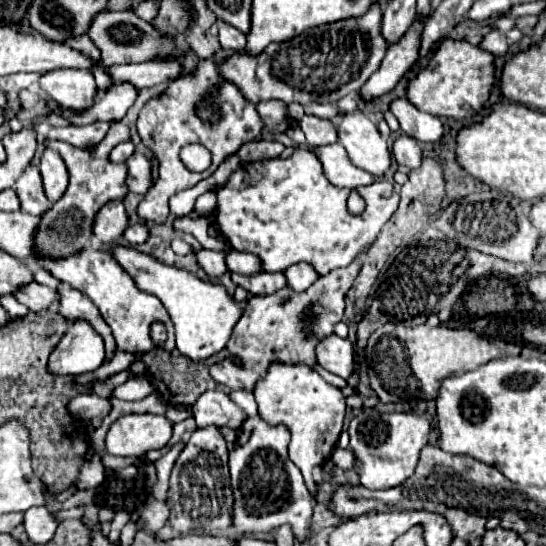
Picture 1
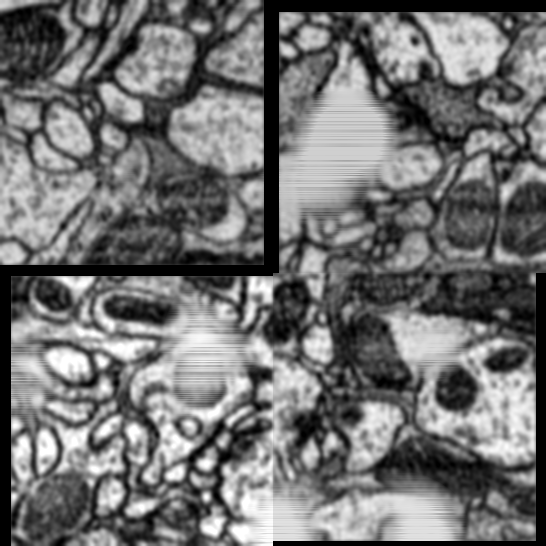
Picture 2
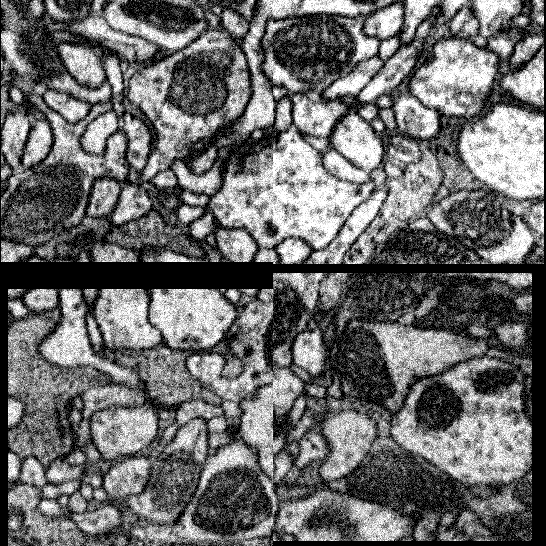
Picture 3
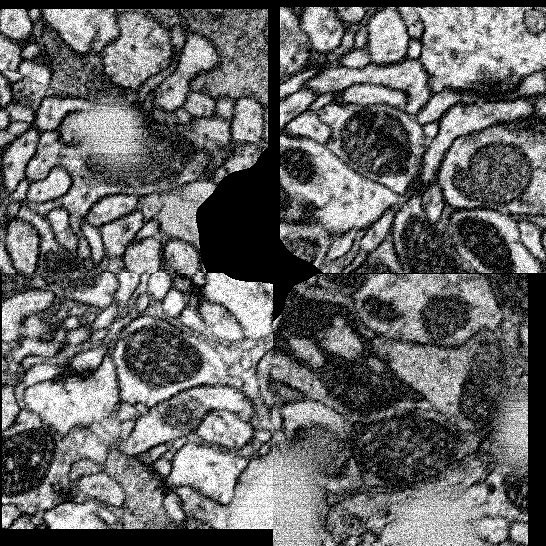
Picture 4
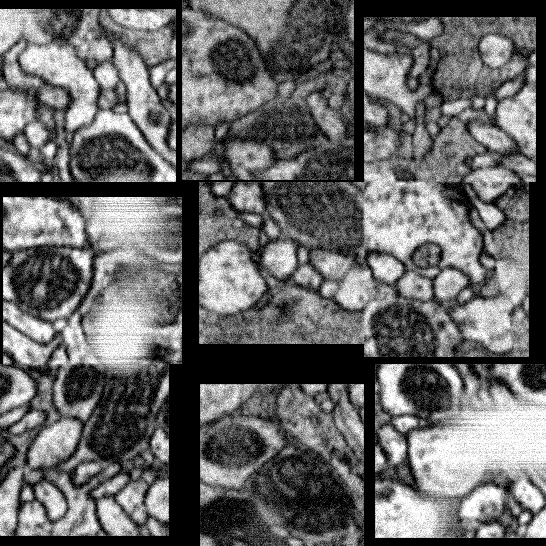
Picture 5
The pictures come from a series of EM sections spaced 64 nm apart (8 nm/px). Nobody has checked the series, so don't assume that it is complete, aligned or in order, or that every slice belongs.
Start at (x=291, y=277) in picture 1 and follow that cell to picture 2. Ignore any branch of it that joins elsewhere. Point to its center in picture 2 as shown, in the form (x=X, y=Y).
(x=10, y=255)

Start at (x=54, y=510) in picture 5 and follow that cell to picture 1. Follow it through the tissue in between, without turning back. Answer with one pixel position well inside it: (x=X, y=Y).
(x=121, y=153)

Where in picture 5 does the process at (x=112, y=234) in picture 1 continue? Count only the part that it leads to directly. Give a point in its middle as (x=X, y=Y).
(x=246, y=196)

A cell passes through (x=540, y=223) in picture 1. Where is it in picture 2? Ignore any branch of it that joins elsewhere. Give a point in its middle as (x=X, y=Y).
(x=255, y=193)

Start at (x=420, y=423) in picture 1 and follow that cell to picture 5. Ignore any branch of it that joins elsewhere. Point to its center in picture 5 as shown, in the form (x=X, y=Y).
(x=332, y=126)

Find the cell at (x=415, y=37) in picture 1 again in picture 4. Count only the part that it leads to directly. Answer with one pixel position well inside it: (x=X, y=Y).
(x=364, y=94)

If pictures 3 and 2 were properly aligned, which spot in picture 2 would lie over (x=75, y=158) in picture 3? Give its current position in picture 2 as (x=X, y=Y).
(x=82, y=463)

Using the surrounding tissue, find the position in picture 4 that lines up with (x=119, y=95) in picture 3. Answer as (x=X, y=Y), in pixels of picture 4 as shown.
(x=12, y=209)

